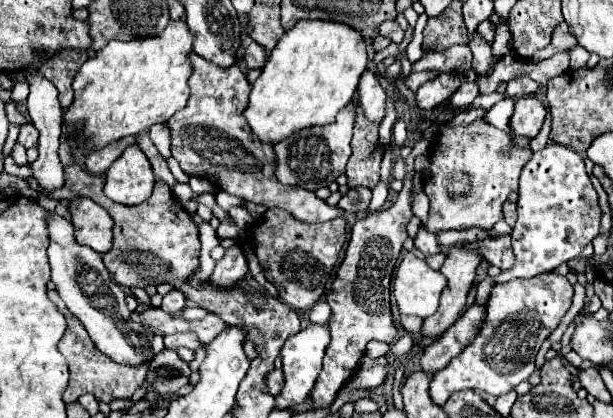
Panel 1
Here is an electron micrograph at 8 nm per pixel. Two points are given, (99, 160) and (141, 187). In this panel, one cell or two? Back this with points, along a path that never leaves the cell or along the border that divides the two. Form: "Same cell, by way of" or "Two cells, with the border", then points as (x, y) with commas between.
Two cells, with the border (102, 175), (130, 145), (137, 144)

